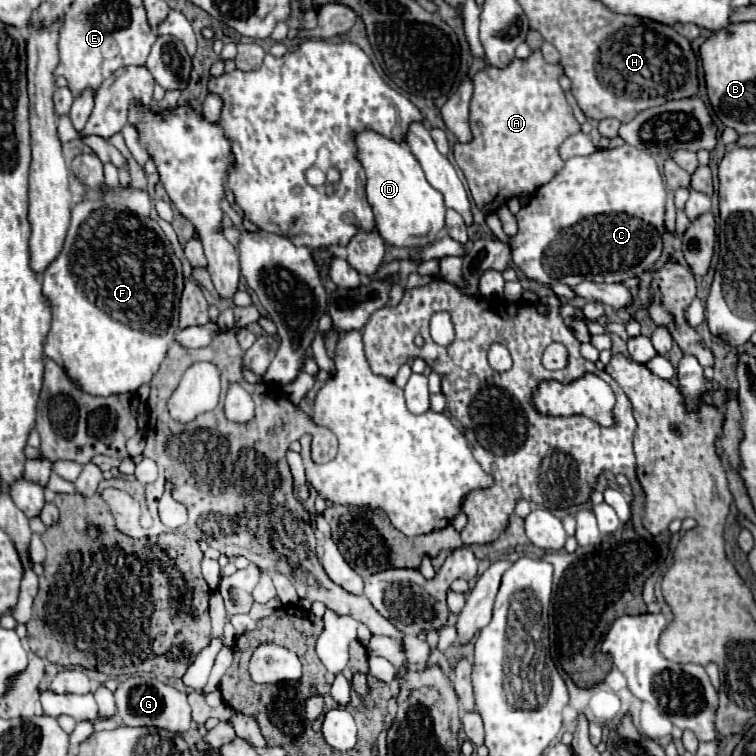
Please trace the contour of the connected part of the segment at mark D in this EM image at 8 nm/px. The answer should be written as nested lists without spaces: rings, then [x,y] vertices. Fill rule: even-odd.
[[[373,129],[355,133],[353,143],[357,145],[357,161],[361,161],[367,175],[367,201],[373,205],[377,231],[385,239],[385,245],[419,247],[433,243],[435,235],[445,225],[443,195],[429,185],[409,147],[381,133],[373,133]]]

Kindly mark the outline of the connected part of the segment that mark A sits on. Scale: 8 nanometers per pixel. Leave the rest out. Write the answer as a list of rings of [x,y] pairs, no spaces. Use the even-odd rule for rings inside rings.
[[[535,49],[527,59],[513,59],[505,69],[485,65],[485,69],[475,73],[473,77],[475,89],[469,111],[469,127],[473,139],[467,143],[457,141],[453,145],[453,155],[467,179],[475,205],[483,213],[497,211],[513,195],[535,193],[541,185],[549,183],[557,175],[557,171],[561,171],[563,159],[559,157],[557,149],[569,135],[581,129],[559,85],[561,75],[563,67],[559,63],[547,63],[543,59],[541,49]]]

